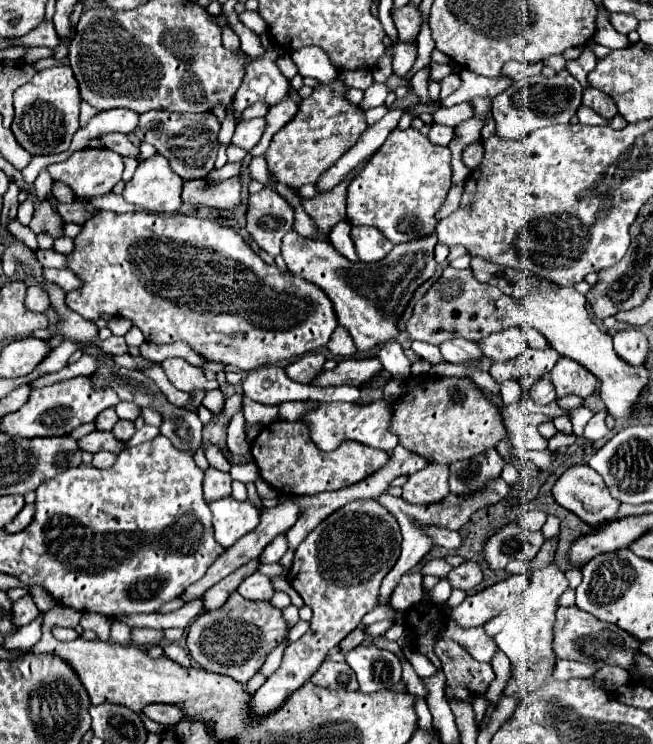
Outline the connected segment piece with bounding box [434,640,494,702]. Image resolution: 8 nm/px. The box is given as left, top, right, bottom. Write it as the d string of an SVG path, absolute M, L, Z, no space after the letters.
M436 642L434 654L442 664L442 672L446 676L446 692L450 696L472 702L478 694L486 692L494 680L492 666L476 662L456 642Z

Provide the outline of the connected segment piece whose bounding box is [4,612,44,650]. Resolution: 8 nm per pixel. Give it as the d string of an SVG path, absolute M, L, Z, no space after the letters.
M40 612L36 620L32 620L32 622L26 624L26 626L22 626L18 632L6 636L4 646L6 646L6 648L12 648L12 650L14 650L14 648L26 650L26 648L34 646L34 644L40 640L40 626L42 626L42 618L44 618L44 614Z

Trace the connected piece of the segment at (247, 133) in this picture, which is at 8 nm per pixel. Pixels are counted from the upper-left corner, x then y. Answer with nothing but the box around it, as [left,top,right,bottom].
[232,118,266,150]

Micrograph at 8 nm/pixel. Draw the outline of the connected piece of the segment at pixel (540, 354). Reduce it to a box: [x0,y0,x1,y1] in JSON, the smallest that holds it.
[490,348,560,382]

